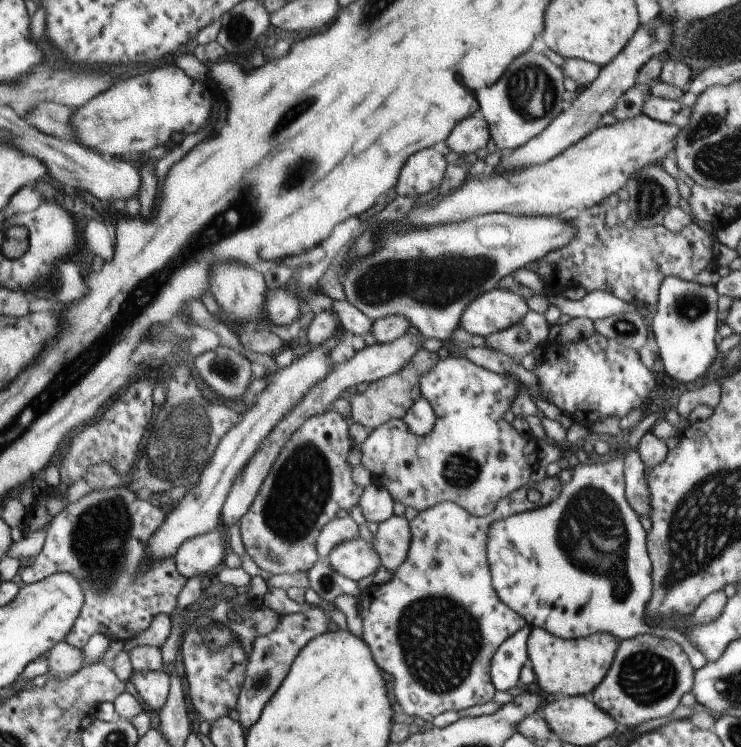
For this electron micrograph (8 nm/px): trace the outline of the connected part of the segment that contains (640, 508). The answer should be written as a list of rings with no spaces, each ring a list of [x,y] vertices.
[[[636,449],[624,452],[625,496],[638,517],[651,516],[651,493],[646,483],[646,470]]]

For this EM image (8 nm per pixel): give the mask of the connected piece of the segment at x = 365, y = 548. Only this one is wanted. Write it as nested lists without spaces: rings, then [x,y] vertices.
[[[359,536],[338,544],[328,558],[331,568],[354,581],[374,575],[381,567],[381,561],[371,540],[362,540]]]

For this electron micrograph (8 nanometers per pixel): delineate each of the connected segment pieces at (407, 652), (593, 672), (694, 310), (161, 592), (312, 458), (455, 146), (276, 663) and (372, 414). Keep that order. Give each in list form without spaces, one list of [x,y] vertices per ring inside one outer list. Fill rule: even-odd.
[[[558,476],[526,484],[501,499],[494,511],[484,517],[474,517],[451,501],[420,511],[416,518],[409,521],[411,542],[403,564],[386,584],[372,584],[361,590],[359,605],[364,624],[363,640],[375,664],[392,676],[392,696],[406,715],[432,722],[445,711],[461,711],[493,700],[495,687],[490,675],[493,655],[527,623],[503,604],[493,590],[487,562],[487,533],[498,520],[551,504],[561,494],[562,488]],[[532,490],[540,493],[538,502],[528,498]]]
[[[534,627],[527,639],[528,664],[534,670],[536,683],[542,691],[560,696],[589,696],[604,681],[612,667],[620,640],[607,633],[563,640],[546,630]]]
[[[666,277],[659,289],[658,310],[654,312],[652,329],[658,344],[658,354],[666,375],[684,383],[696,383],[708,373],[718,357],[716,334],[719,295],[715,286],[702,286],[696,281]]]
[[[126,488],[109,490],[93,489],[60,512],[45,530],[46,537],[43,550],[32,560],[24,563],[17,578],[22,585],[37,584],[40,580],[57,573],[71,573],[83,586],[84,605],[80,615],[73,623],[72,629],[65,637],[65,642],[72,647],[82,649],[94,634],[104,634],[110,642],[124,643],[137,634],[150,628],[150,624],[159,614],[170,615],[178,606],[178,596],[188,582],[177,572],[175,556],[170,559],[150,559],[147,562],[147,545],[152,536],[166,521],[167,514],[156,503]]]
[[[334,408],[307,419],[302,427],[290,436],[275,459],[256,499],[240,520],[240,538],[244,549],[260,569],[272,572],[273,575],[295,574],[308,572],[318,561],[315,547],[324,526],[333,520],[340,510],[350,512],[352,507],[359,504],[363,494],[363,489],[352,479],[352,469],[348,463],[348,454],[353,445],[347,420]]]
[[[472,114],[456,124],[446,144],[450,151],[467,156],[486,148],[490,137],[491,133],[484,118],[476,118]]]
[[[311,607],[300,612],[300,614],[291,613],[290,615],[279,616],[278,626],[274,632],[267,636],[255,638],[253,651],[249,656],[243,682],[240,686],[236,708],[240,714],[240,721],[238,722],[243,728],[250,729],[260,719],[263,709],[286,679],[302,648],[314,638],[329,632],[328,624],[332,622],[331,617],[326,614],[324,609]]]
[[[421,347],[399,372],[373,381],[365,392],[348,396],[352,405],[352,421],[360,423],[366,430],[374,430],[393,419],[404,419],[408,410],[421,398],[419,379],[428,373],[440,360],[436,352]]]

